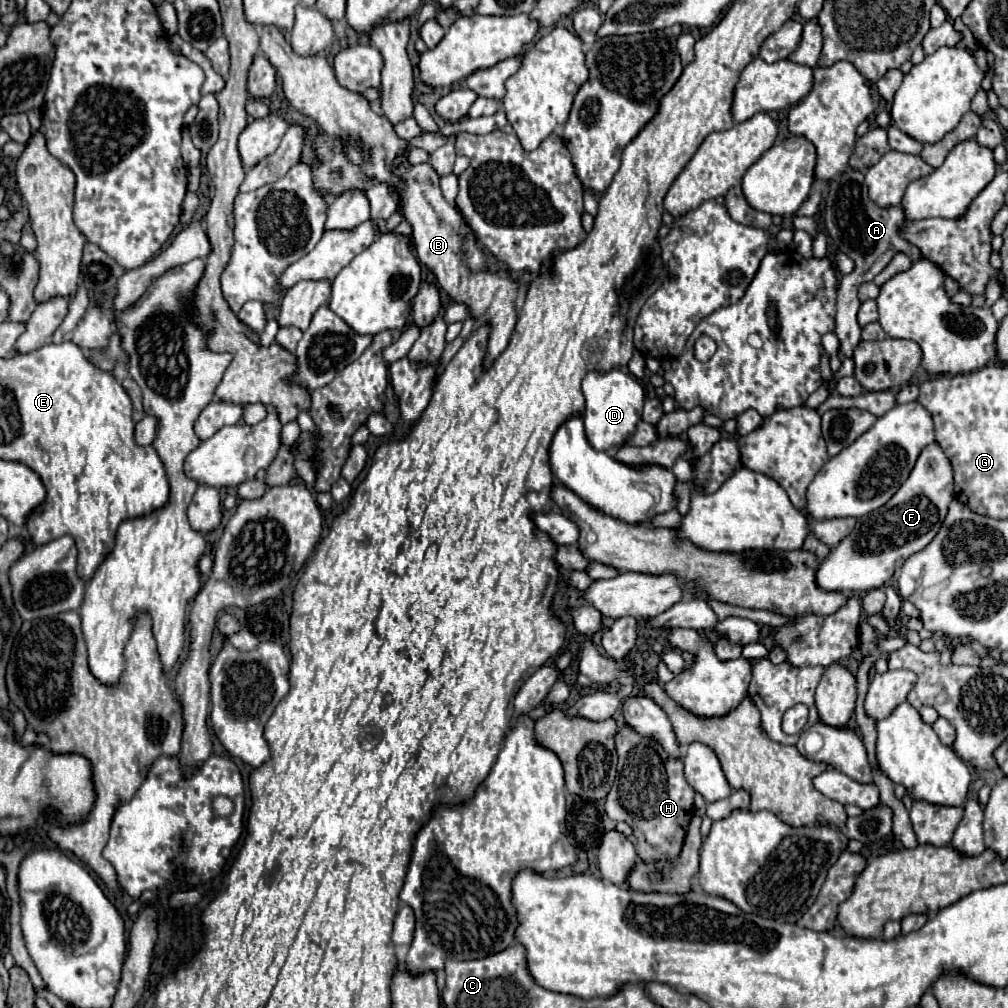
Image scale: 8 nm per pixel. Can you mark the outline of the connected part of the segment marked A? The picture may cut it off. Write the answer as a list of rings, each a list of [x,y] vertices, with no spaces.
[[[844,170],[838,180],[834,178],[830,184],[830,192],[826,198],[826,210],[824,210],[824,226],[828,230],[828,236],[832,238],[832,244],[838,252],[850,256],[854,260],[854,270],[852,274],[844,276],[840,280],[840,288],[838,288],[838,312],[836,312],[836,336],[840,340],[840,352],[844,356],[852,356],[854,348],[860,342],[860,324],[856,322],[856,312],[860,308],[860,300],[858,300],[858,286],[864,282],[874,280],[884,268],[886,264],[892,260],[892,256],[896,252],[904,252],[908,254],[912,260],[920,260],[922,254],[918,252],[918,248],[914,248],[912,244],[908,244],[906,240],[902,240],[898,236],[898,228],[904,222],[904,210],[900,206],[876,206],[876,202],[872,202],[868,198],[868,188],[864,182],[864,174],[860,170]]]

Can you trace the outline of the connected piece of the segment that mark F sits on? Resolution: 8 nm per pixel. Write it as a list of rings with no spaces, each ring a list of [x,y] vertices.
[[[932,442],[920,452],[916,466],[898,492],[882,508],[862,516],[856,522],[856,528],[830,552],[828,558],[822,560],[816,572],[818,586],[828,592],[868,592],[884,586],[896,568],[900,568],[912,554],[924,550],[932,542],[948,514],[948,504],[952,500],[952,464],[948,462],[944,450]]]

